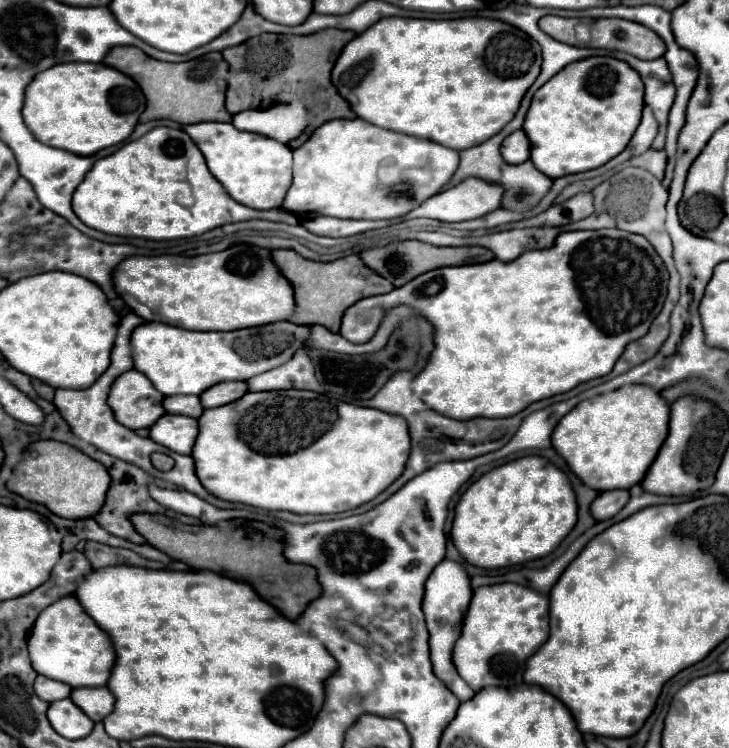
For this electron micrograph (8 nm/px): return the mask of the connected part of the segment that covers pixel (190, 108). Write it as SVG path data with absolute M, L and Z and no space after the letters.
M112 47L102 59L104 65L130 75L130 55L132 55L132 79L142 87L148 103L140 121L150 119L172 119L176 123L200 123L200 121L232 121L232 115L224 109L224 91L226 91L226 73L228 63L220 53L208 53L196 61L184 63L162 63L148 57L148 77L146 77L146 53L138 47Z

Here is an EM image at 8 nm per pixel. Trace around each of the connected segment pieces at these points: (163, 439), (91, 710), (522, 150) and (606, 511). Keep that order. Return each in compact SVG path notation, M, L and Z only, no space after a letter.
M164 415L150 427L150 439L174 453L190 455L198 433L196 419L184 415Z
M100 687L100 689L72 689L70 699L94 723L102 721L114 709L114 697L106 687Z
M516 131L512 135L508 135L502 143L502 159L510 165L518 165L524 163L530 157L530 141L524 135L524 131Z
M618 489L618 491L606 491L600 493L592 505L590 505L590 513L596 521L606 521L612 519L628 501L628 491Z

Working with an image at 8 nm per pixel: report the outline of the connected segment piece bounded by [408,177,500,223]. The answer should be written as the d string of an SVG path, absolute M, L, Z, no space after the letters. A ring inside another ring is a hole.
M476 177L430 197L408 217L430 217L438 221L468 221L484 217L500 207L500 187L488 185Z

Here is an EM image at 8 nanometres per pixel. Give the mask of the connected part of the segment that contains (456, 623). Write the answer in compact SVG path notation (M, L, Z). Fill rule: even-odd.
M440 561L440 565L436 565L436 569L430 573L428 581L426 581L426 593L422 599L422 611L426 617L426 627L430 633L430 661L432 661L432 669L434 675L448 685L448 689L458 697L460 703L470 701L474 691L462 681L462 677L458 677L456 667L452 663L452 647L456 643L456 639L460 637L460 629L462 629L462 619L464 619L464 609L468 609L472 599L472 589L470 589L470 579L466 575L466 571L462 569L462 565L454 563L454 561Z

